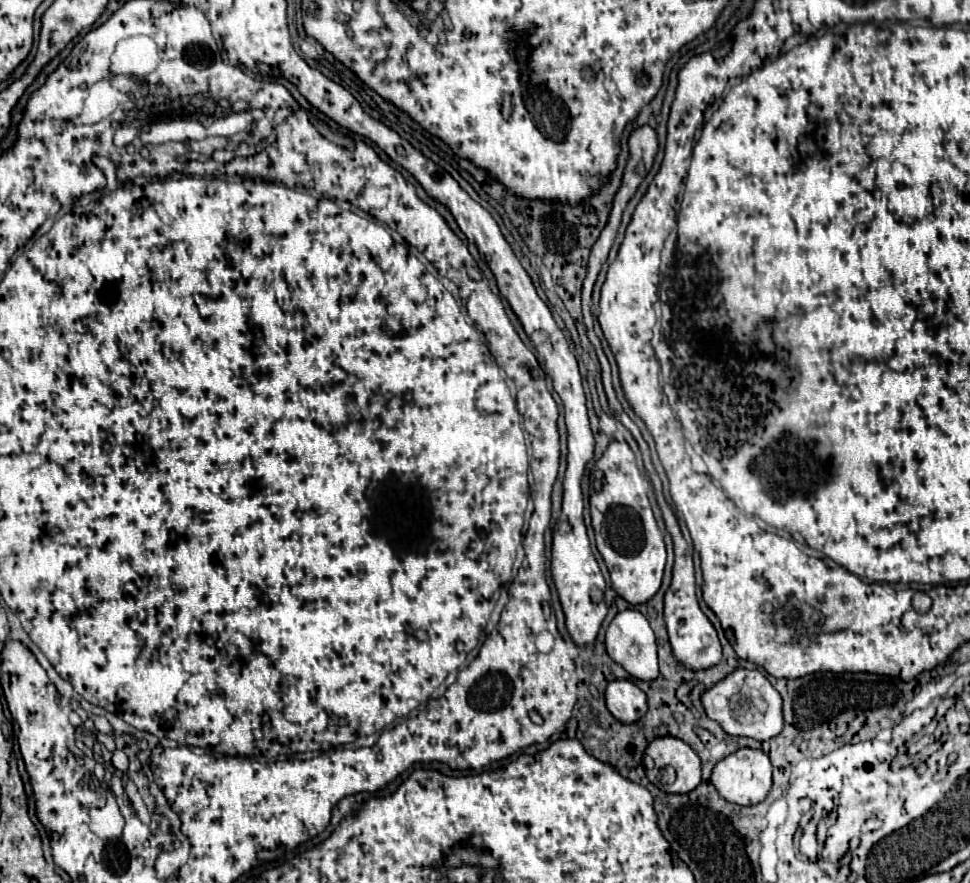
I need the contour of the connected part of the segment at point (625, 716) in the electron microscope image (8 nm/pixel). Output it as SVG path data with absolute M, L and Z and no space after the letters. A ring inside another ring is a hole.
M611 681L607 691L607 709L621 723L635 723L647 711L647 697L633 681Z

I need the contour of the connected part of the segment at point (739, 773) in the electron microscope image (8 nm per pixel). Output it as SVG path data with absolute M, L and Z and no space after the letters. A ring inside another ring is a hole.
M741 747L735 753L727 755L713 767L711 783L719 791L719 795L731 803L737 805L757 805L761 803L769 789L771 789L771 761L761 749L751 749L751 747Z

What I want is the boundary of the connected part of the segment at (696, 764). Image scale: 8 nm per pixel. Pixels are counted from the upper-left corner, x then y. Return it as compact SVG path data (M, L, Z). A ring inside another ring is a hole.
M655 737L645 749L653 757L655 767L647 771L647 779L665 793L689 793L701 783L701 759L697 753L677 737ZM663 767L673 767L677 777L671 785L661 785L659 771Z

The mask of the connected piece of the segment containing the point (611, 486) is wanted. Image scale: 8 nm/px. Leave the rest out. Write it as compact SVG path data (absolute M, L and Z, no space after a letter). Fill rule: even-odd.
M613 439L605 453L597 459L597 467L603 471L603 487L601 491L591 491L589 495L597 549L609 569L617 595L631 605L647 603L659 591L665 567L663 533L657 527L647 497L649 483L639 473L635 455L625 441Z

